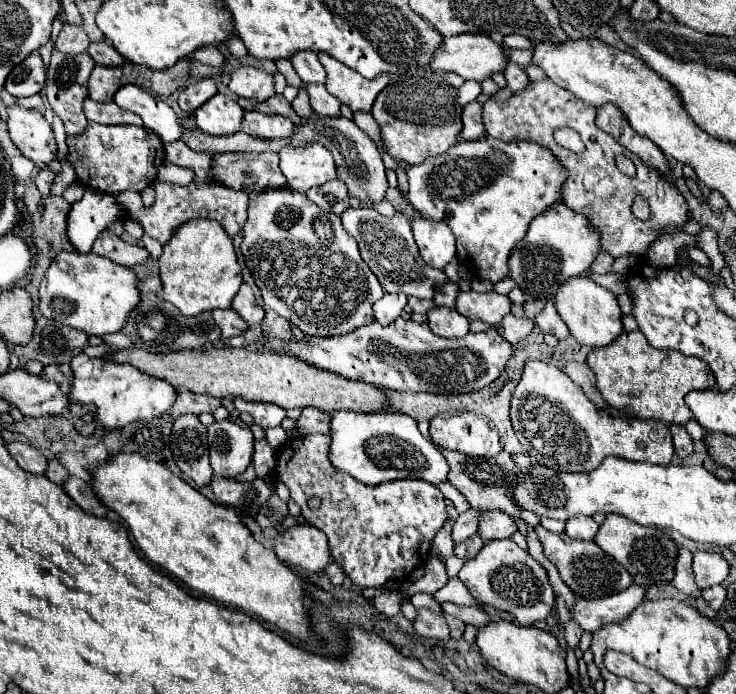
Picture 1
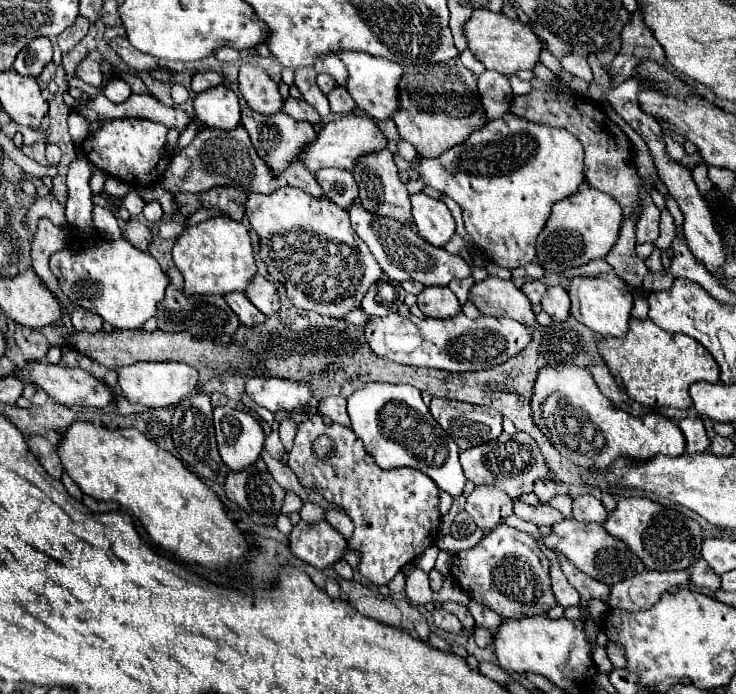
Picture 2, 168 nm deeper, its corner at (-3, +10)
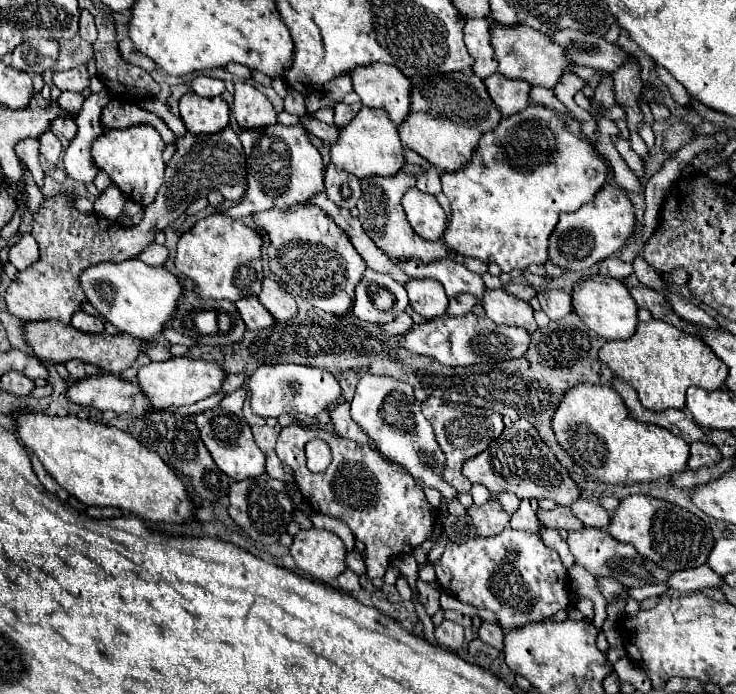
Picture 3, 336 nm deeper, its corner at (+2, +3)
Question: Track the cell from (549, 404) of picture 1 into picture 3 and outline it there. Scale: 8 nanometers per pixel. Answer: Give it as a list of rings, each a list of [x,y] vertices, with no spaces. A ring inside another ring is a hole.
[[[579,385],[559,403],[553,419],[553,431],[561,447],[599,481],[613,485],[635,485],[681,473],[687,469],[689,443],[671,435],[667,429],[641,423],[631,417],[627,405],[613,387]]]

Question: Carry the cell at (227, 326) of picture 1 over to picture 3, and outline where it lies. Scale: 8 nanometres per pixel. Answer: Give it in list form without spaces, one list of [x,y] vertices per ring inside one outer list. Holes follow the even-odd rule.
[[[243,297],[235,305],[237,305],[247,329],[265,329],[275,323],[271,313],[261,305],[261,301],[257,297]]]

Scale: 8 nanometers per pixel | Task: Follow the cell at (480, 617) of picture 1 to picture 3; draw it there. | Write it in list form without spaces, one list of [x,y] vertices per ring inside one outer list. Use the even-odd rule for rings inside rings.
[[[483,621],[483,625],[479,627],[479,639],[495,647],[497,651],[503,651],[503,629],[499,625]]]

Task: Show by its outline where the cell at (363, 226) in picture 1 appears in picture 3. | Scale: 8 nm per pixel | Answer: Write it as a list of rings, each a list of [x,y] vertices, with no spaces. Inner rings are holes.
[[[443,259],[435,263],[419,263],[419,261],[407,261],[399,265],[409,277],[433,277],[437,279],[449,297],[455,297],[459,293],[471,293],[477,299],[483,299],[485,283],[479,273],[469,271],[463,263],[453,259]]]

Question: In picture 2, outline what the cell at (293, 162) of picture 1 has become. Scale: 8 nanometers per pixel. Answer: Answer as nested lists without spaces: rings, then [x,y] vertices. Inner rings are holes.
[[[350,114],[350,116],[342,116],[342,118],[336,118],[336,120],[328,122],[328,124],[324,124],[316,132],[316,138],[302,148],[300,162],[312,174],[322,170],[322,168],[352,170],[354,162],[358,160],[358,156],[362,156],[364,152],[376,152],[380,148],[386,148],[386,138],[376,128],[376,124],[370,118],[358,118],[358,116]]]

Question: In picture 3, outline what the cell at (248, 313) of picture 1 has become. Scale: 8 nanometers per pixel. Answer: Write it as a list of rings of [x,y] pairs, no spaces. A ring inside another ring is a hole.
[[[265,277],[263,279],[263,291],[259,295],[259,301],[269,309],[269,313],[279,321],[289,321],[299,313],[299,307],[291,293],[287,293],[277,281]]]

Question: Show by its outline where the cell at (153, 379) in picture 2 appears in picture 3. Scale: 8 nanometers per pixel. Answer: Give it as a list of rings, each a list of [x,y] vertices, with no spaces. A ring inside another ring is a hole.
[[[173,357],[167,361],[151,361],[139,369],[139,385],[143,393],[149,395],[155,409],[169,409],[197,403],[209,395],[221,393],[221,385],[225,381],[225,371],[215,361],[205,359],[189,359],[189,357]]]

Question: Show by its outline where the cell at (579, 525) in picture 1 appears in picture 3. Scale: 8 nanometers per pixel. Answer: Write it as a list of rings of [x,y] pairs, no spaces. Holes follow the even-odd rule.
[[[579,497],[571,505],[571,511],[579,521],[583,521],[585,527],[601,527],[601,529],[605,529],[609,525],[609,521],[611,521],[609,513],[597,501],[589,501],[589,499],[583,499],[583,497]]]

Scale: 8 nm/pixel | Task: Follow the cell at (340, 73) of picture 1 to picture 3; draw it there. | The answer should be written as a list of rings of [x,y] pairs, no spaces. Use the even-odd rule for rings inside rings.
[[[375,63],[371,67],[359,67],[359,71],[351,73],[353,79],[353,89],[355,93],[361,97],[361,103],[371,107],[371,109],[385,109],[391,115],[391,121],[395,125],[401,125],[407,115],[409,115],[409,105],[411,105],[411,85],[413,81],[409,77],[405,77],[397,67],[391,67],[387,63]]]

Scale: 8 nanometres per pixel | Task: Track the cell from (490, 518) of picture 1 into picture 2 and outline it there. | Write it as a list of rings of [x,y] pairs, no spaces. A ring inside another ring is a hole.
[[[518,498],[512,500],[512,510],[514,510],[514,514],[518,518],[528,520],[528,522],[534,522],[536,526],[552,526],[552,524],[556,524],[556,522],[560,522],[564,518],[558,510],[550,508],[548,504],[530,506],[530,504],[526,504],[526,502],[518,500]]]

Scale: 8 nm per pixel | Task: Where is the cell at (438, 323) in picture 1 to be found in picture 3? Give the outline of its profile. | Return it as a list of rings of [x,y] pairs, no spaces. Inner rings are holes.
[[[409,279],[405,283],[405,291],[409,295],[409,303],[415,313],[425,319],[441,317],[447,311],[447,295],[443,285],[435,279]]]

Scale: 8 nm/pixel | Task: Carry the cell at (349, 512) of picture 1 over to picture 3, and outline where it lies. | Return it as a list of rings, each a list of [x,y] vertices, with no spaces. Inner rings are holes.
[[[283,427],[277,439],[277,455],[295,471],[295,481],[305,503],[317,513],[345,521],[353,535],[365,543],[369,579],[383,577],[389,567],[389,557],[411,553],[427,539],[431,527],[437,523],[437,509],[427,501],[423,487],[369,445],[359,445],[321,429]],[[311,439],[323,439],[331,447],[333,461],[325,473],[311,473],[305,467],[305,445]]]

